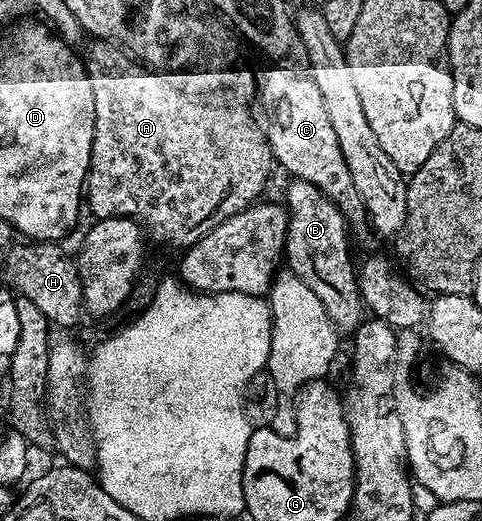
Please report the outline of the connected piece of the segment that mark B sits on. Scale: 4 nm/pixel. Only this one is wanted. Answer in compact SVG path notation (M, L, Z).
M292 179L289 184L284 200L288 213L284 246L286 265L289 264L290 273L305 280L305 284L313 289L336 331L346 336L353 333L365 317L365 307L358 289L357 266L355 262L353 264L347 240L348 223L340 210L315 185L299 179Z

